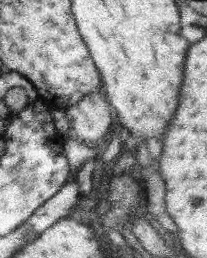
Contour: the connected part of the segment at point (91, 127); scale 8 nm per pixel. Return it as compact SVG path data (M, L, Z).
M101 93L82 97L78 104L66 109L66 118L80 141L102 139L108 132L112 133L115 124L112 108Z

